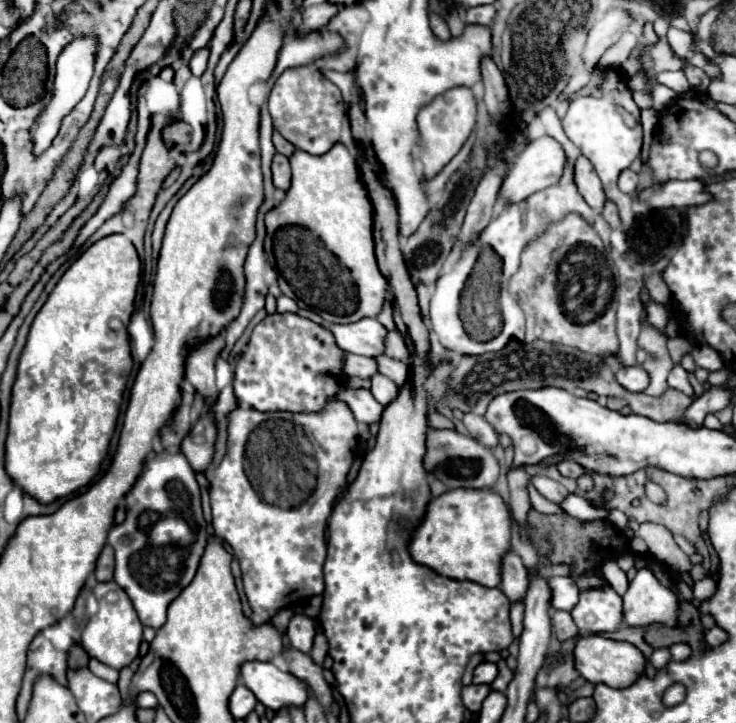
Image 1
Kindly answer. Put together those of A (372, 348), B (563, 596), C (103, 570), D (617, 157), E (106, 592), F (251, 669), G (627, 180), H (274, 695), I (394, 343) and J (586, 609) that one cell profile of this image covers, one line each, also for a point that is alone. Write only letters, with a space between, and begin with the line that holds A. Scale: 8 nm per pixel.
A
B
C
D
E
F H
G
I
J

